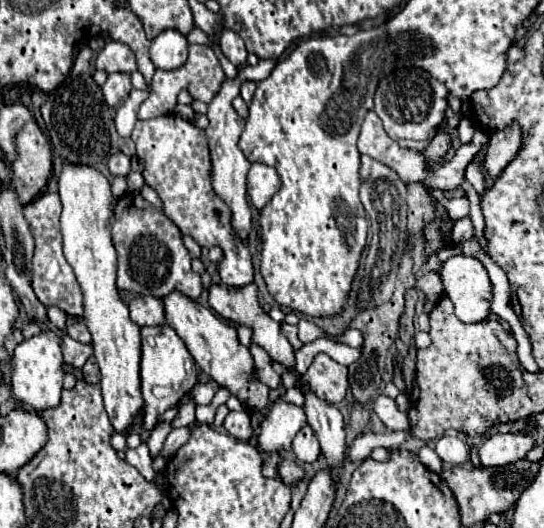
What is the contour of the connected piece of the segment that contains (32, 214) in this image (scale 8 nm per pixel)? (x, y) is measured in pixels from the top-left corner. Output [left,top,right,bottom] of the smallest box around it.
[24,192,84,316]

